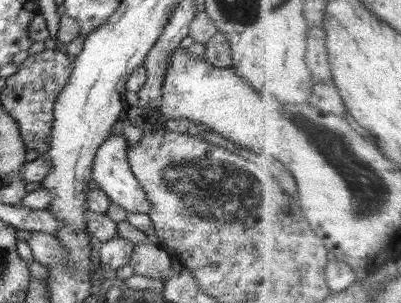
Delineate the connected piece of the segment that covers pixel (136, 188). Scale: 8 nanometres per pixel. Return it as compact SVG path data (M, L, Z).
M123 133L113 134L98 147L95 152L91 168L92 180L98 182L98 186L105 192L105 195L112 203L122 206L126 212L139 212L146 214L151 211L151 202L148 200L142 185L136 175L130 170L127 159L130 145Z

